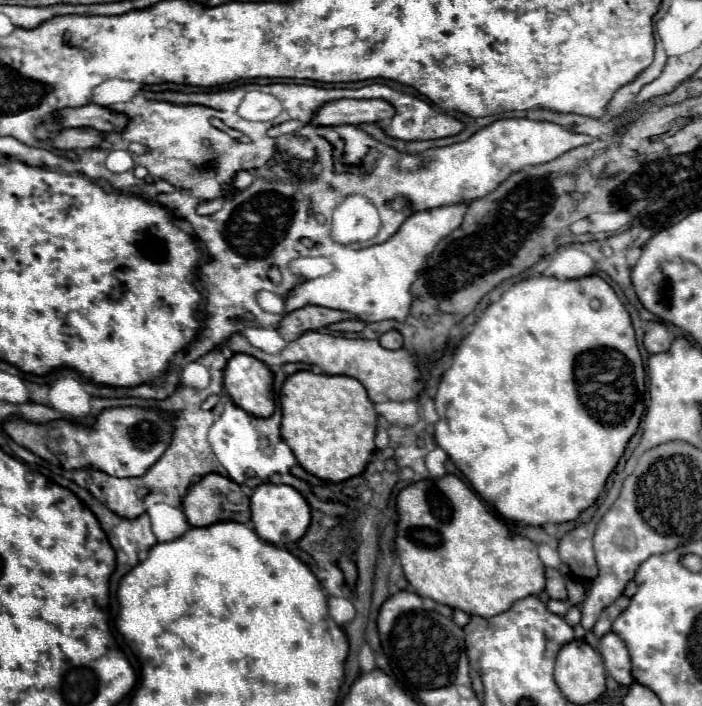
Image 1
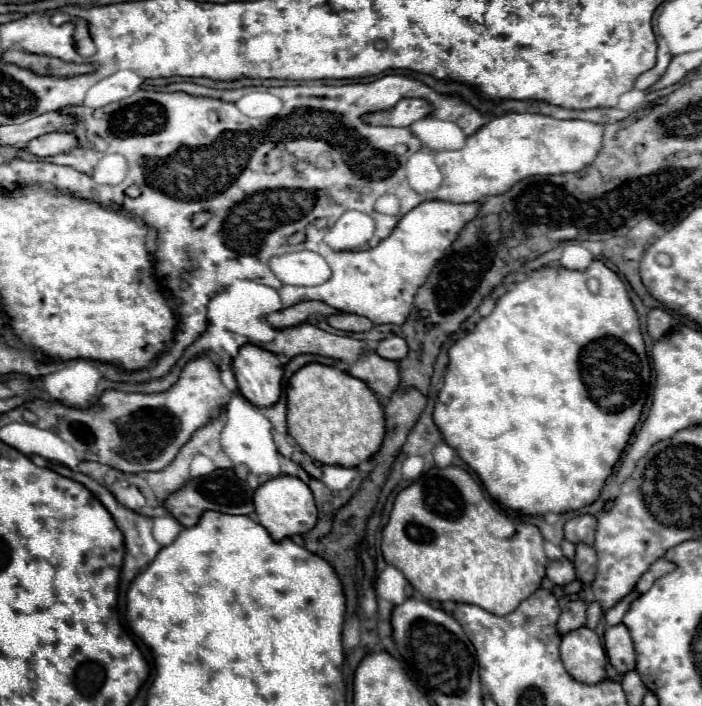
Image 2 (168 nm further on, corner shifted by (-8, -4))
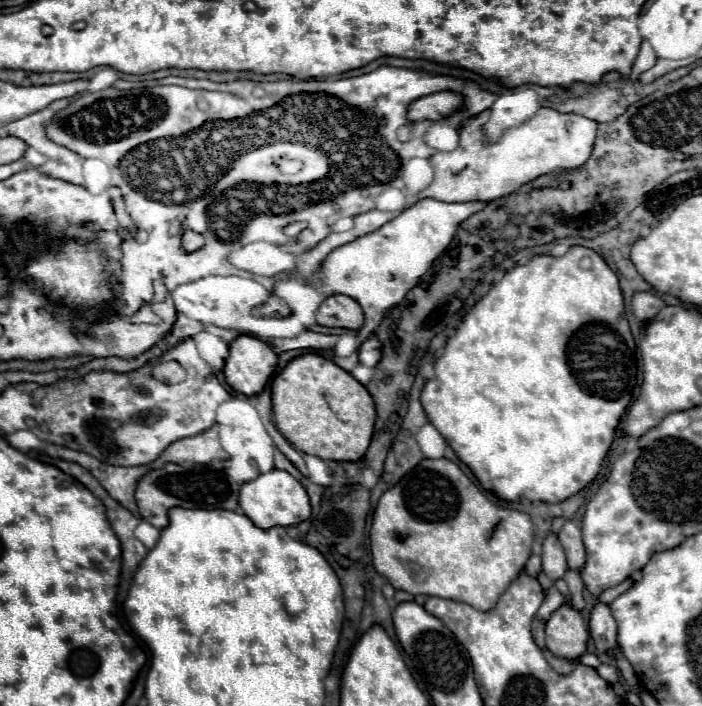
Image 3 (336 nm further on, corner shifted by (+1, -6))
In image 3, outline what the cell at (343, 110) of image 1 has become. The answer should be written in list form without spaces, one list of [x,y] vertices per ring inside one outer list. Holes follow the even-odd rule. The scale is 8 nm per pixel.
[[[435,92],[429,96],[423,96],[415,100],[409,108],[409,120],[421,122],[421,120],[443,120],[457,110],[461,110],[463,98],[457,92]]]

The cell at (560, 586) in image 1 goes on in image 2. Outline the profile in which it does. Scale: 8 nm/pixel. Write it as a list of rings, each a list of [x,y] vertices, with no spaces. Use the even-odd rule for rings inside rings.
[[[566,558],[562,560],[556,560],[556,562],[550,562],[548,568],[546,568],[546,576],[556,584],[556,586],[566,586],[570,584],[576,574],[574,574],[574,564],[568,562]]]

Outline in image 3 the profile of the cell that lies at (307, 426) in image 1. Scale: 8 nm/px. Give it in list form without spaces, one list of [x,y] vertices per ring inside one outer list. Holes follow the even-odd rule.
[[[307,352],[293,358],[271,382],[273,420],[279,432],[301,452],[321,460],[355,462],[371,442],[375,404],[363,384],[333,360]]]

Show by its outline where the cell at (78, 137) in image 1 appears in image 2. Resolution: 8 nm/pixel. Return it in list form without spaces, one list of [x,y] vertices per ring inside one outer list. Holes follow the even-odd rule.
[[[52,132],[52,134],[44,134],[40,138],[34,138],[32,142],[28,142],[28,150],[34,156],[56,156],[62,152],[70,152],[78,146],[78,138],[72,132]]]

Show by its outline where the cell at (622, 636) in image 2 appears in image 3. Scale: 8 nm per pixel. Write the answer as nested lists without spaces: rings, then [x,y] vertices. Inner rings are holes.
[[[597,602],[593,606],[589,630],[591,630],[591,638],[595,640],[595,644],[601,652],[613,650],[617,646],[617,622],[611,616],[611,610],[607,604]]]

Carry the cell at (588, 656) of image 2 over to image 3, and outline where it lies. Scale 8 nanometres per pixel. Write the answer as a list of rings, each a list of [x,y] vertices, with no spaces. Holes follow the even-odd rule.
[[[561,604],[545,624],[547,648],[559,658],[579,658],[587,650],[589,630],[579,610]]]

